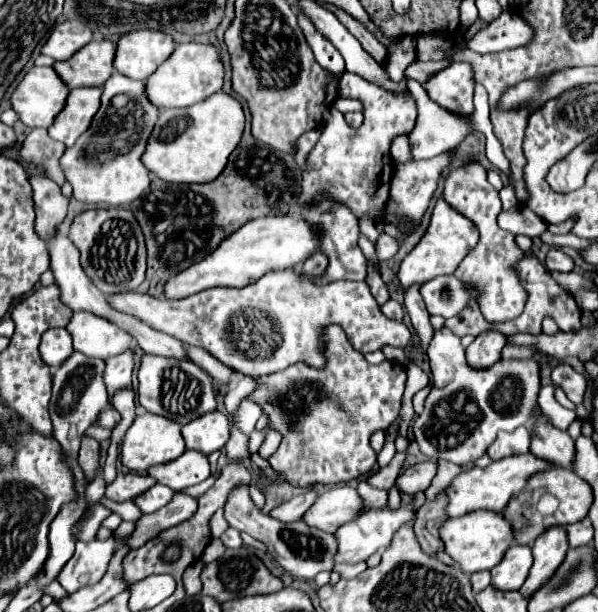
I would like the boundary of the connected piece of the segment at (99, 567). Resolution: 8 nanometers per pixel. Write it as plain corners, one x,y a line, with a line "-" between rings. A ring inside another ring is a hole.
110,537
106,541
92,541
92,543
76,543
76,553
72,559
64,565
64,569
58,573
56,581
72,593
86,585
94,585
106,575
108,563
118,547
118,539

